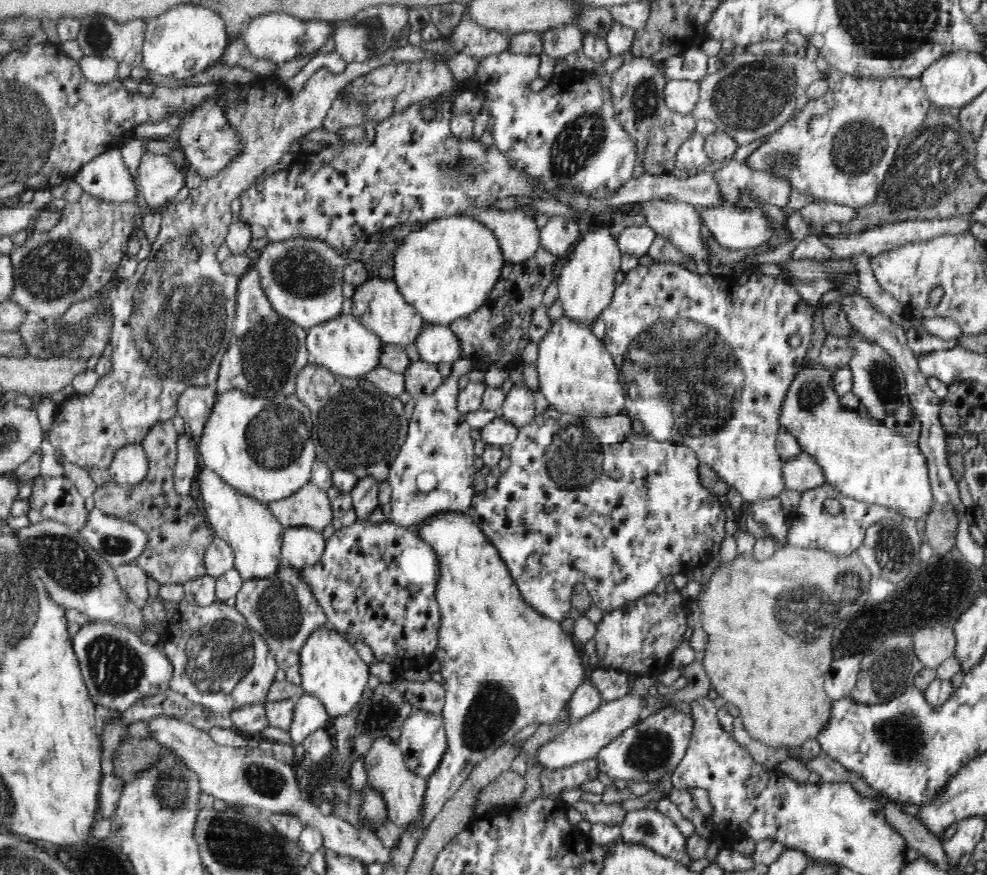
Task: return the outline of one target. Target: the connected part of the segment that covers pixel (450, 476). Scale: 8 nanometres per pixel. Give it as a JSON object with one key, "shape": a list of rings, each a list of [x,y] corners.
{"shape":[[[464,358],[452,364],[451,374],[444,384],[430,396],[420,398],[408,420],[408,438],[402,444],[398,456],[389,470],[392,487],[388,520],[394,524],[418,530],[430,518],[440,514],[457,512],[470,514],[474,494],[474,441],[470,437],[471,427],[456,410],[456,397],[460,390],[459,378],[471,370],[471,359]]]}

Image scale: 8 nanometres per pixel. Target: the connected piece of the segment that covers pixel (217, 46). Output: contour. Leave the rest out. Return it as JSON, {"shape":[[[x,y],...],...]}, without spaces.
{"shape":[[[176,6],[154,20],[148,20],[143,42],[143,64],[148,72],[164,78],[186,80],[220,62],[230,42],[224,20],[202,6]]]}

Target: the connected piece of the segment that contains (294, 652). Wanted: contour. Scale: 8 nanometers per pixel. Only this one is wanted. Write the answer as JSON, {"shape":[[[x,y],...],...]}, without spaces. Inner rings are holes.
{"shape":[[[278,561],[270,576],[244,579],[236,597],[236,610],[246,619],[248,626],[265,640],[269,654],[285,672],[286,680],[301,685],[302,648],[316,630],[330,626],[326,611],[316,600],[312,585],[304,581],[300,569]]]}

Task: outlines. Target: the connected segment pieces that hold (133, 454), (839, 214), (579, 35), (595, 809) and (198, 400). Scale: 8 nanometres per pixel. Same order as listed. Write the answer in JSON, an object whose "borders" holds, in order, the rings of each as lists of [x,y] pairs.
{"borders":[[[[128,444],[114,454],[109,468],[112,480],[122,486],[137,487],[148,477],[148,455],[140,444]]],[[[821,200],[808,204],[799,212],[805,222],[814,225],[817,229],[830,222],[836,222],[842,226],[844,223],[850,223],[859,218],[859,210],[856,208],[826,203]]],[[[576,25],[550,28],[544,32],[544,54],[551,58],[564,58],[582,51],[584,32]]],[[[579,799],[578,802],[568,803],[568,805],[579,812],[583,820],[592,824],[604,823],[608,826],[620,826],[627,814],[623,808],[623,802],[622,804],[620,802],[611,804],[600,802],[593,805]]],[[[189,387],[178,398],[178,414],[185,422],[185,432],[194,442],[200,442],[206,422],[210,418],[217,395],[213,387]]]]}

